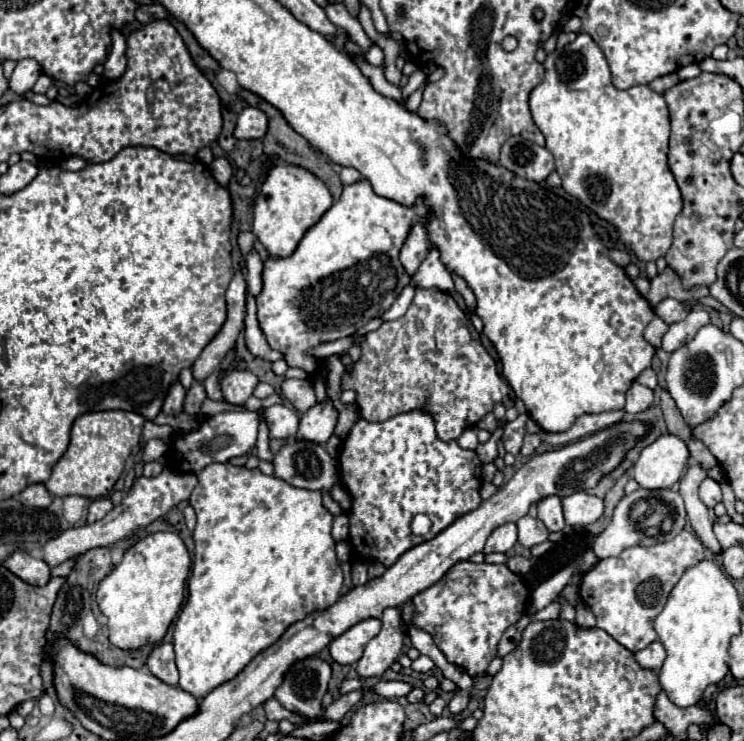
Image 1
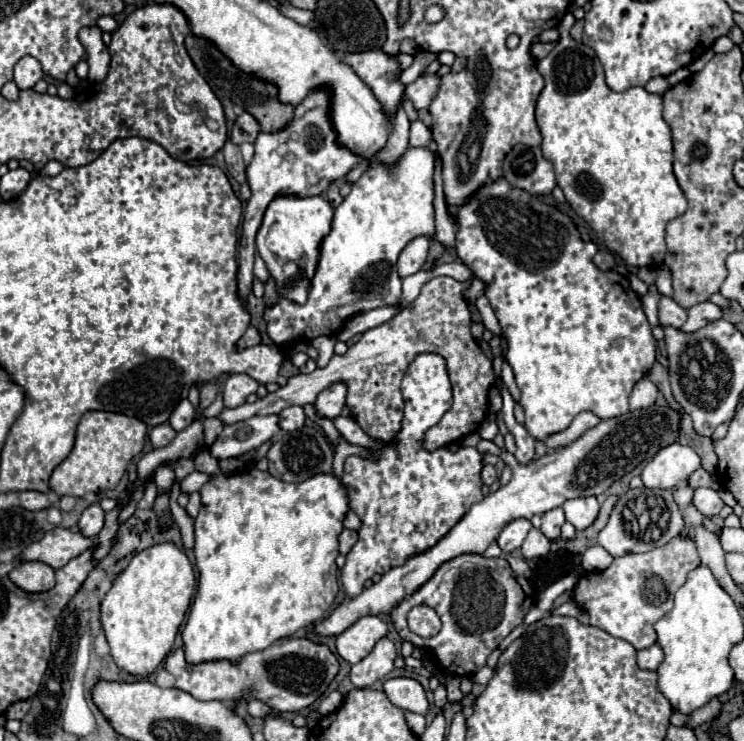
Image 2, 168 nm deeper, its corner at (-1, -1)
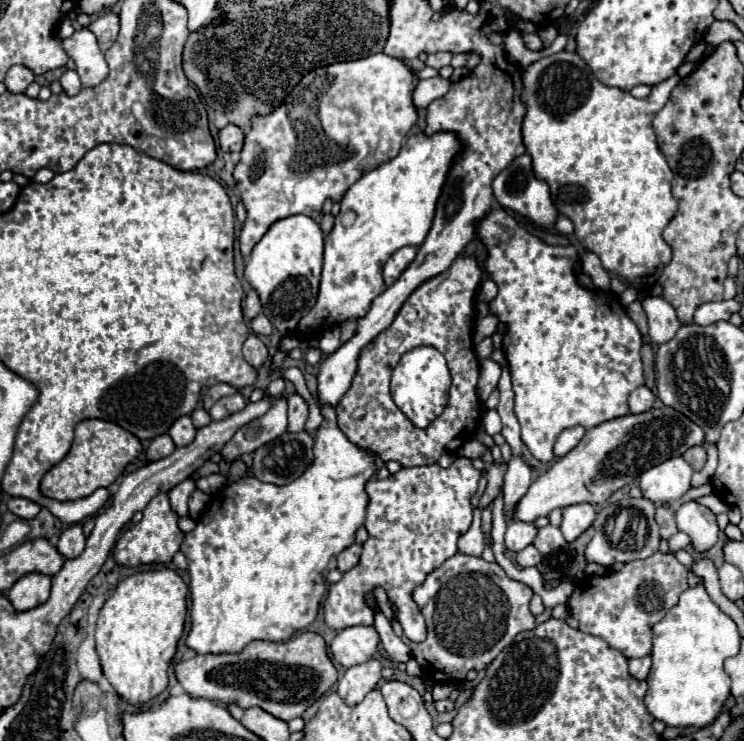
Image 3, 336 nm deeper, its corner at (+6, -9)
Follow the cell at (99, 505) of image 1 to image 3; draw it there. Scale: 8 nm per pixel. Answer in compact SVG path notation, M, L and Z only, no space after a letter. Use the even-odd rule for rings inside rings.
M74 523L62 533L62 537L58 541L58 551L66 559L72 559L84 551L84 545L86 545L86 537L82 531L82 523Z

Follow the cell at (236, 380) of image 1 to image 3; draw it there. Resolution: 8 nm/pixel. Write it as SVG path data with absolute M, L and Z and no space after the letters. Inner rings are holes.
M234 393L234 395L228 395L228 397L218 399L218 401L212 405L212 409L210 409L210 417L212 417L214 421L220 421L220 419L224 419L224 417L236 413L236 411L242 411L244 407L246 407L244 397L242 397L240 393Z

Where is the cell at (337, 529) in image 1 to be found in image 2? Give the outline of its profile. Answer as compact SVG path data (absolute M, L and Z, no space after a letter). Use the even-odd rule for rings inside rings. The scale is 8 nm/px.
M345 529L343 533L341 533L341 537L339 537L339 551L341 551L341 555L347 555L349 551L351 551L351 547L357 543L357 531L349 531L349 529Z

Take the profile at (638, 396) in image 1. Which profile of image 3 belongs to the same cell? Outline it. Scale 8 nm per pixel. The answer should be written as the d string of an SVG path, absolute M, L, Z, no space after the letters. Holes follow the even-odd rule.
M638 387L630 393L628 397L628 407L630 407L630 413L644 413L648 409L652 409L654 405L654 393L648 389L648 387Z

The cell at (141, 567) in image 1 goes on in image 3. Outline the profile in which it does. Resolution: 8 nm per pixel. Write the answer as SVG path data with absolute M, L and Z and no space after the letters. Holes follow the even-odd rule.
M168 567L134 573L122 579L96 621L96 653L106 679L128 703L138 705L162 693L168 685L168 665L184 631L188 587Z

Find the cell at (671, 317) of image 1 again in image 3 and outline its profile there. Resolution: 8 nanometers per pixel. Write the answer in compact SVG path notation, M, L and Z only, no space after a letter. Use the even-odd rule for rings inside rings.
M646 297L642 301L642 307L648 317L648 327L650 327L650 339L652 343L666 343L670 341L676 331L682 327L674 307L664 301L662 297Z

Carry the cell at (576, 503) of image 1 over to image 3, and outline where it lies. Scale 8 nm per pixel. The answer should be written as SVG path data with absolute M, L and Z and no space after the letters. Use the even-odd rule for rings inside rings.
M590 503L564 507L560 531L564 533L566 541L574 541L594 523L594 519L596 519L596 511L594 511L594 507Z

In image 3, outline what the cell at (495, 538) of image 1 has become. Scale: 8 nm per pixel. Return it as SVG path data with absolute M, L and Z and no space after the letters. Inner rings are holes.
M522 521L508 523L506 537L504 537L506 551L520 551L520 549L532 545L536 533L538 533L538 529L532 523L522 523Z

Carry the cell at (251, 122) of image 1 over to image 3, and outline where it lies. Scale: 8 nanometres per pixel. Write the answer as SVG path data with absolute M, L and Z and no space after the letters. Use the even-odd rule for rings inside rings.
M226 125L220 131L220 149L222 151L242 151L244 145L244 131L236 125Z

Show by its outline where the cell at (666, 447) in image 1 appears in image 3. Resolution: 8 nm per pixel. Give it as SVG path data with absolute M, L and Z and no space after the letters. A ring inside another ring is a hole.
M672 457L640 475L642 495L658 505L680 499L690 489L692 473L682 457Z

